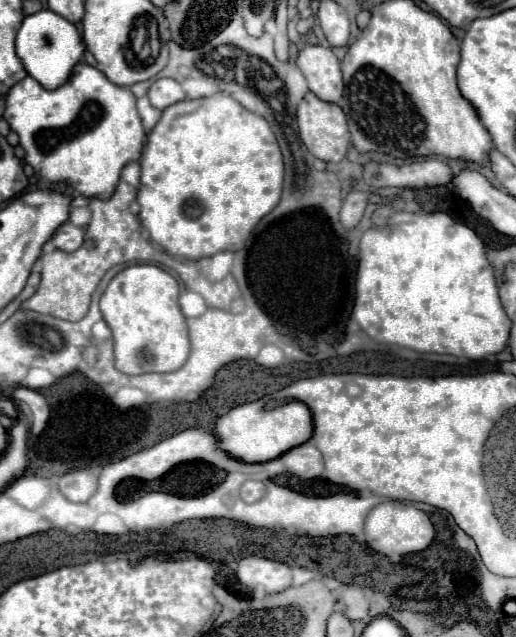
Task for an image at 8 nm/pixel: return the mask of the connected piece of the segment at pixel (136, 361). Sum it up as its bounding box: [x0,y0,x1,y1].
[99,265,189,375]

